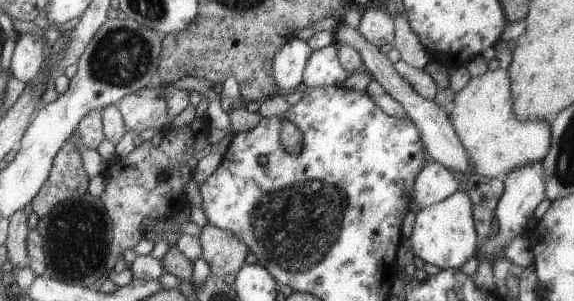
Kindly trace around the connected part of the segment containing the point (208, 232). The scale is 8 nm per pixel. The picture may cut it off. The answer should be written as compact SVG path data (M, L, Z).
M205 224L199 227L197 239L201 245L200 257L207 263L211 274L223 278L231 273L236 274L245 264L247 245L233 233Z

